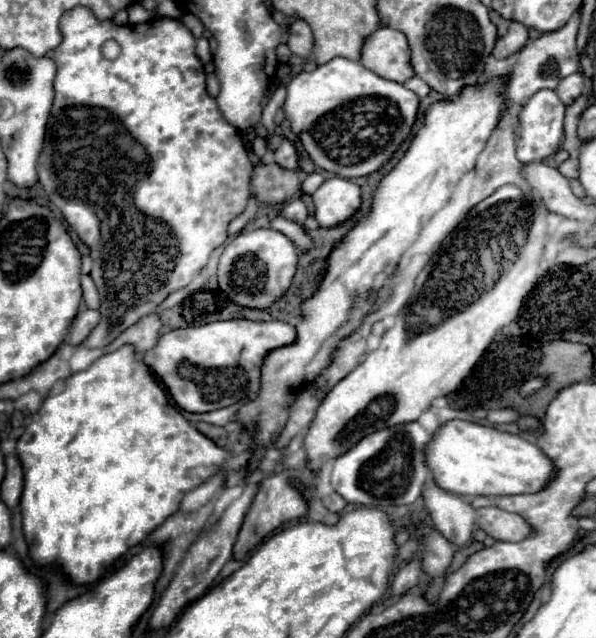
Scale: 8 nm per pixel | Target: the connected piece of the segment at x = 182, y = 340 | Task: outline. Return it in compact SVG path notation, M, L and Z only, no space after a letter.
M215 321L209 325L175 329L161 335L159 343L143 355L143 361L165 383L181 409L205 413L235 403L253 401L261 389L261 367L267 353L283 345L293 345L295 341L295 327L283 321Z

